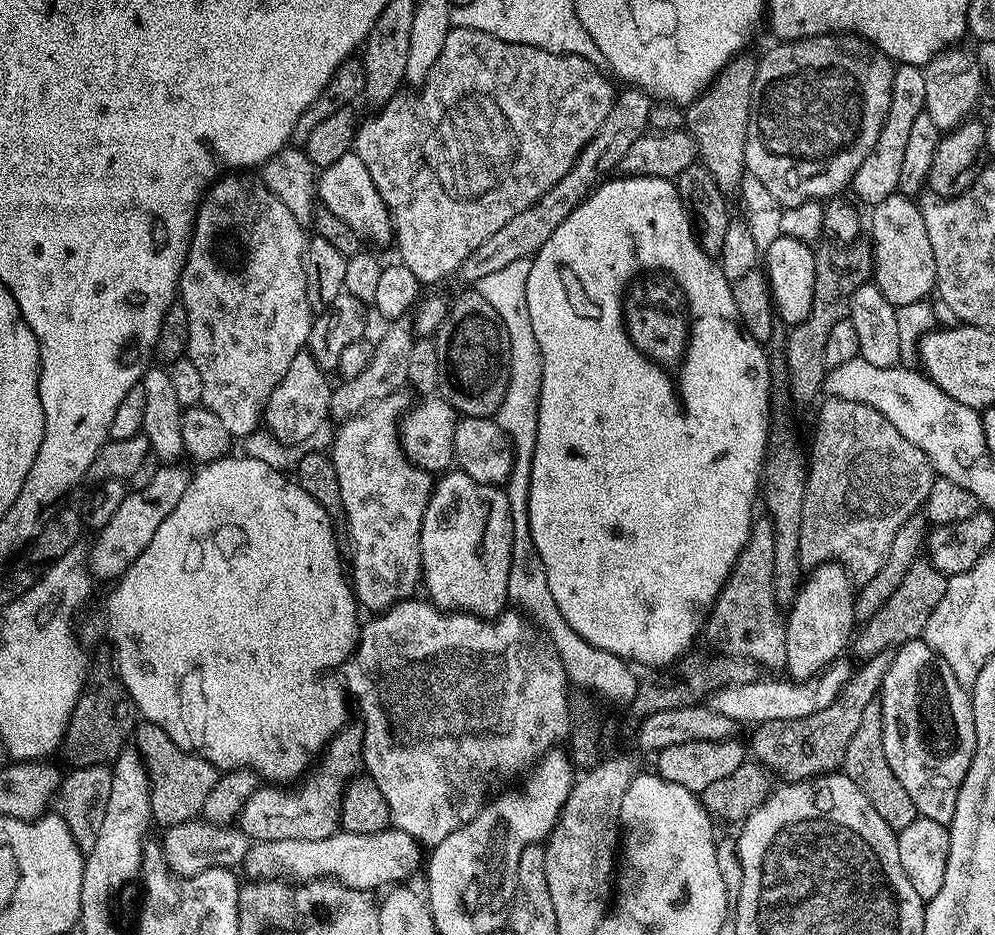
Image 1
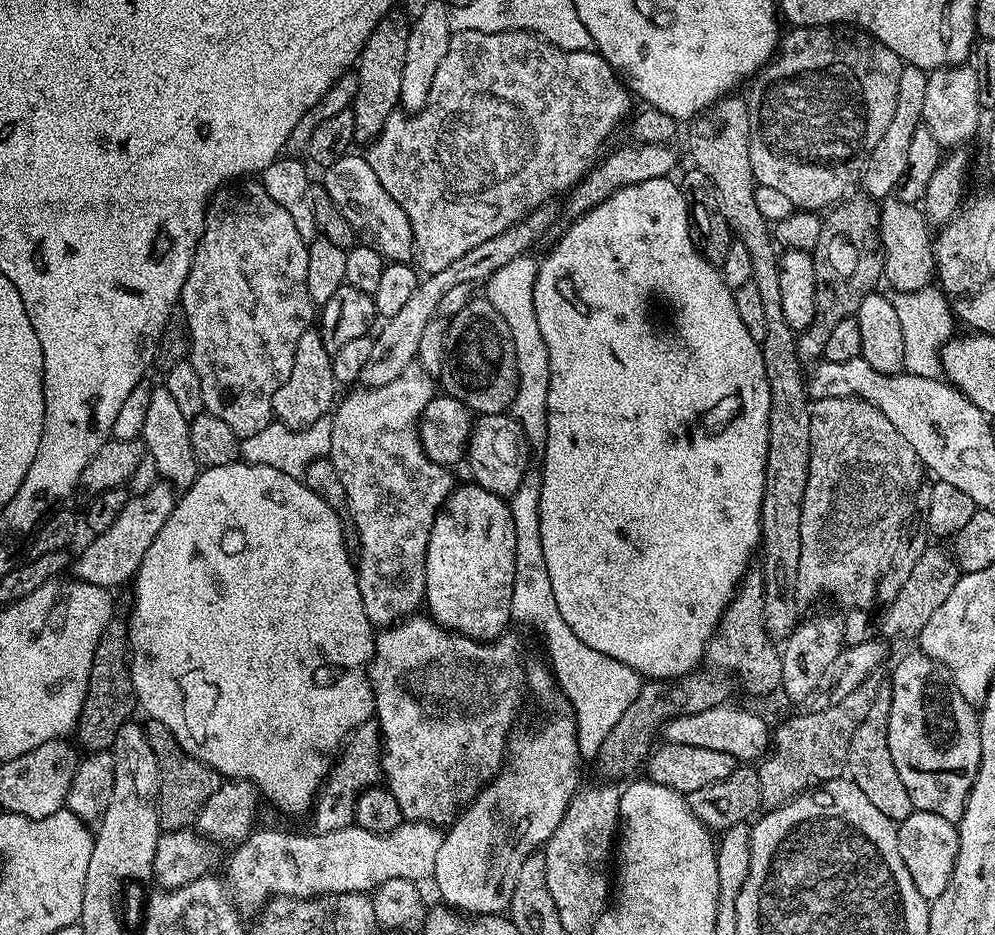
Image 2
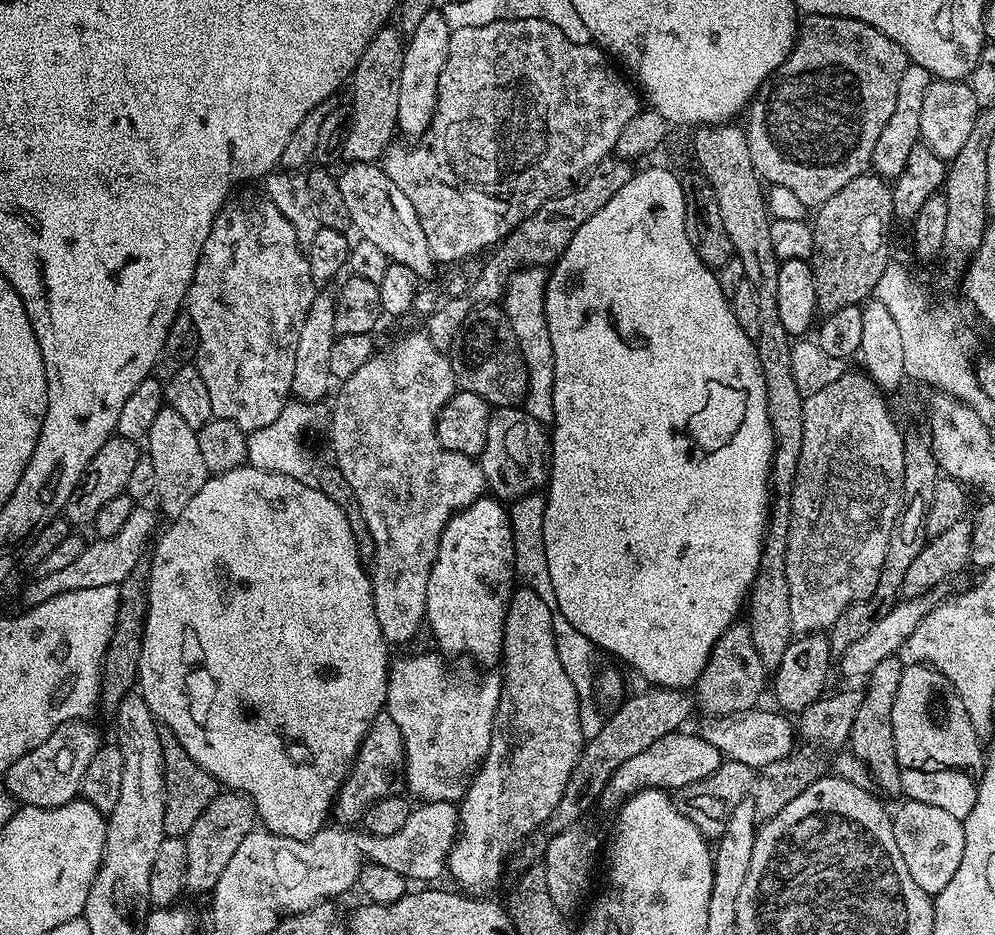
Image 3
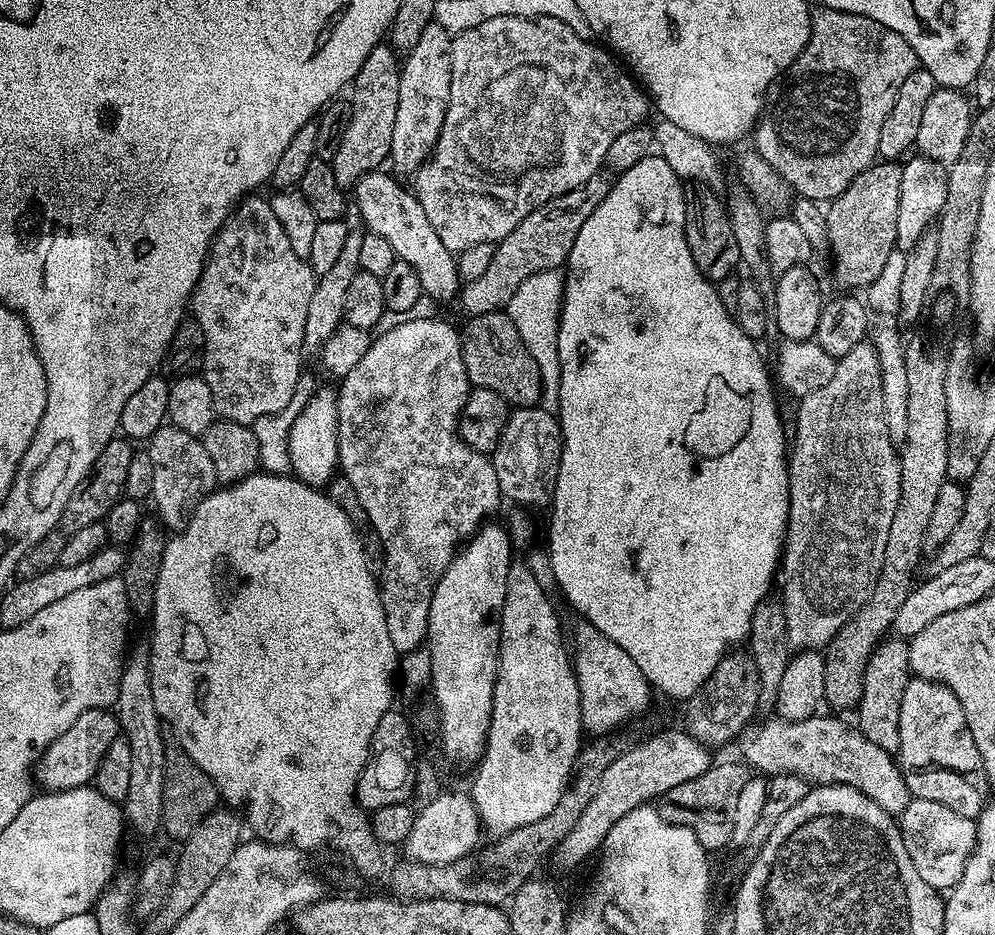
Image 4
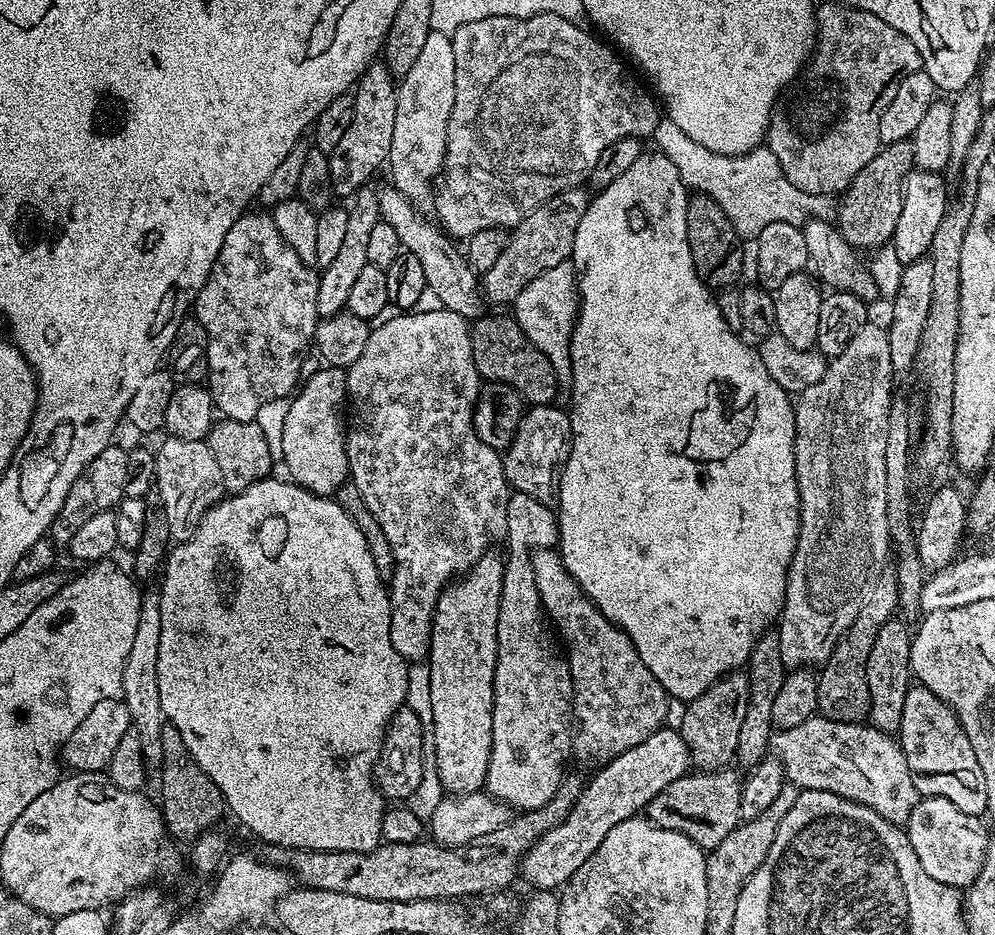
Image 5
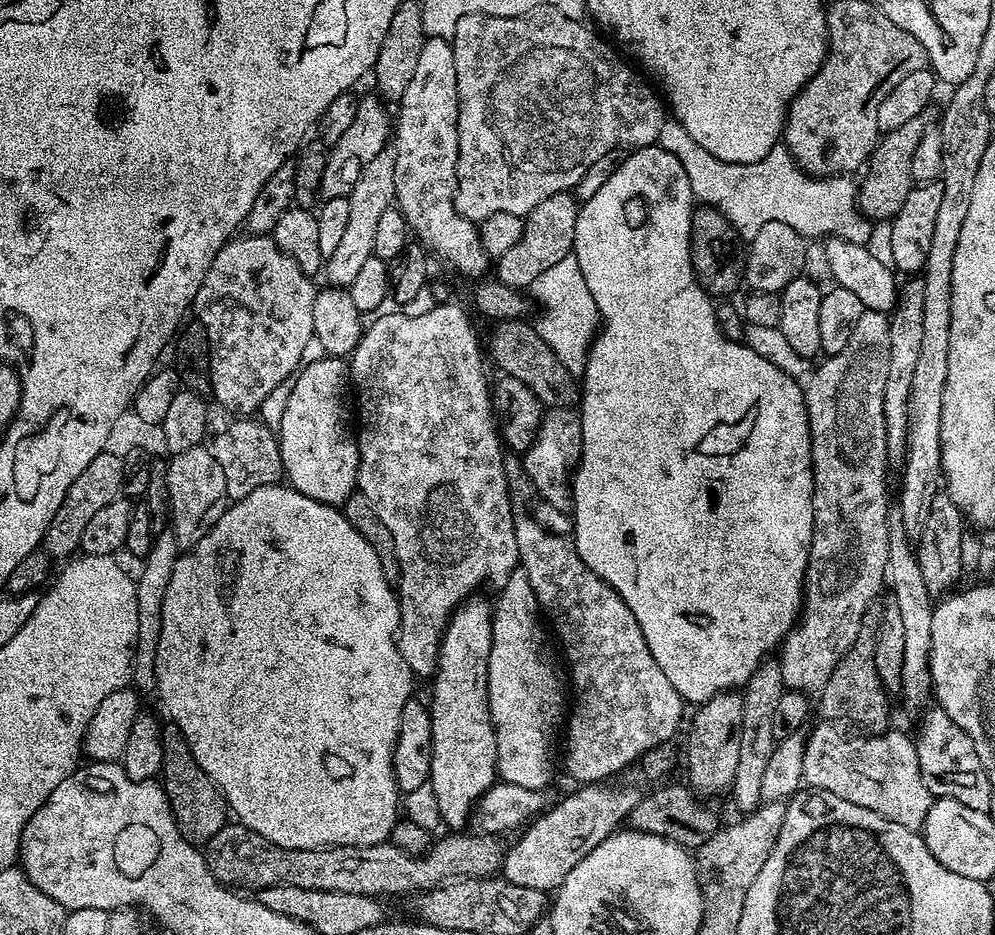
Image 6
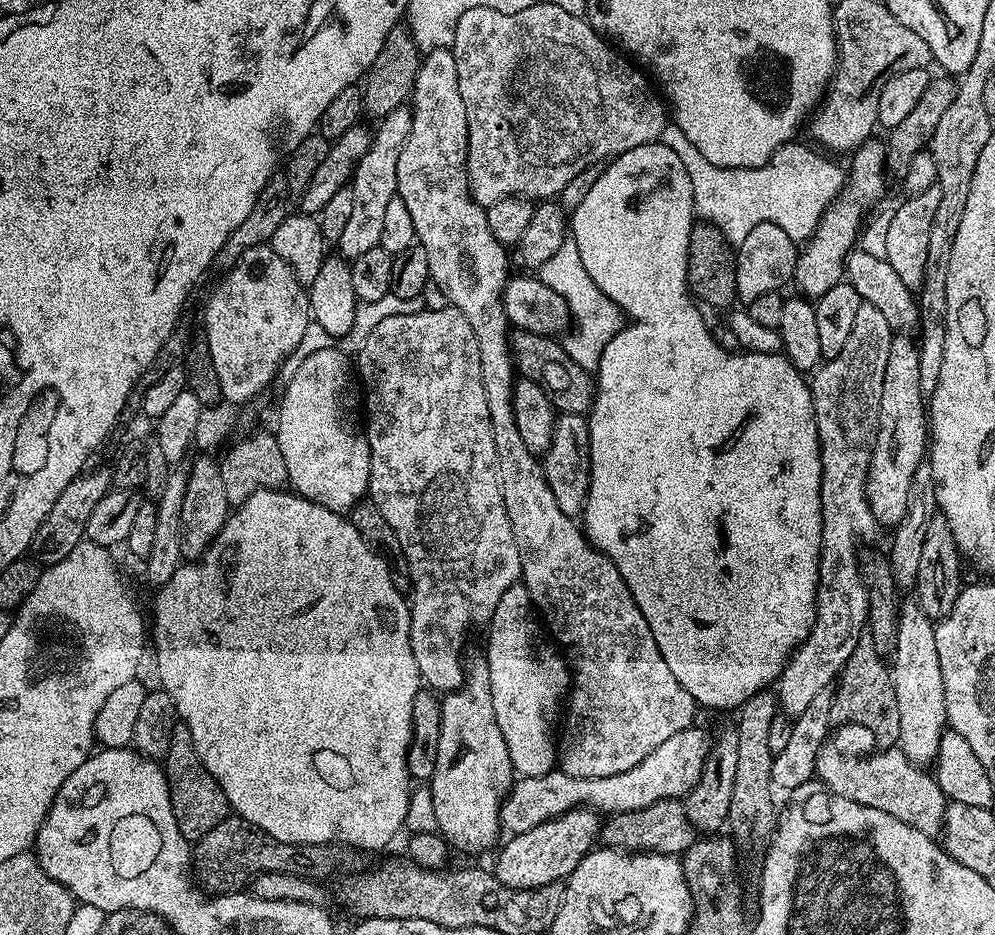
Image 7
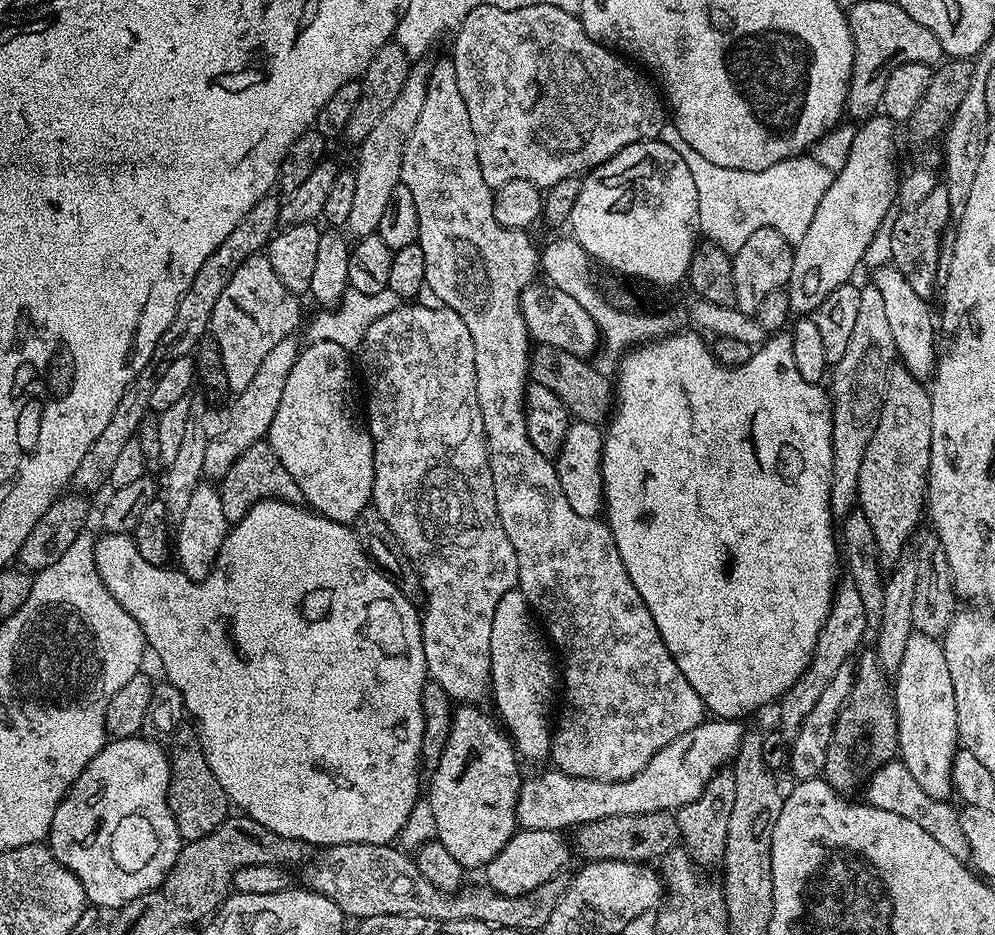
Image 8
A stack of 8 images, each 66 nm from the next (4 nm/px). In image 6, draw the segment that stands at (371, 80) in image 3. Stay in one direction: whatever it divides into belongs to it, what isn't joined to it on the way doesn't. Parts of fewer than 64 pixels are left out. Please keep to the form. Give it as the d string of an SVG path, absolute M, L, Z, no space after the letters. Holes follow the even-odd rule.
M371 95L359 97L360 105L358 114L354 114L354 123L344 131L342 138L338 138L338 142L334 142L327 149L326 170L322 170L320 182L319 199L321 201L347 197L351 194L354 190L354 182L358 182L358 178L362 174L362 166L366 166L366 162L370 162L375 155L389 145L390 137L394 132L390 112L388 116L387 110L384 109L385 101L379 95Z

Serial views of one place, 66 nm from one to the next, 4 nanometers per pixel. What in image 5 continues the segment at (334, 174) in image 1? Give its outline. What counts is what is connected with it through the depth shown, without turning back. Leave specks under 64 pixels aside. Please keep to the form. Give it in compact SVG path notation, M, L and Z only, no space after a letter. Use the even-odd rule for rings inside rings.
M385 186L379 189L380 198L380 215L384 221L390 226L394 226L394 234L398 234L401 249L410 254L414 254L414 258L418 258L418 263L422 265L422 274L426 274L426 282L428 288L434 290L434 294L438 294L438 298L442 302L442 308L449 308L454 314L464 317L469 322L475 322L482 315L482 284L478 279L478 273L468 264L467 255L463 251L460 252L456 248L452 248L453 241L447 232L441 230L431 219L427 220L423 216L421 209L413 204L411 200L404 197L397 188Z

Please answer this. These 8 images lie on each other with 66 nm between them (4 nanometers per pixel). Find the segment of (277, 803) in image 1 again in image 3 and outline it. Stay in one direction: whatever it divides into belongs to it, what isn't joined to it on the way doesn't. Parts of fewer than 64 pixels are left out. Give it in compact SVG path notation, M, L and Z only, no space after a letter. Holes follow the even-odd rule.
M387 710L382 711L376 715L374 718L374 722L370 722L368 724L368 732L362 738L362 742L360 743L360 748L356 752L356 761L352 764L352 769L348 771L348 777L344 779L344 785L340 788L339 794L336 795L336 799L334 801L334 820L337 825L340 826L356 826L361 823L364 811L366 811L369 806L371 806L374 802L381 800L382 798L386 798L387 796L393 795L397 791L396 788L396 780L398 784L398 777L401 775L402 769L404 766L404 743L402 742L402 736L400 731L398 730L398 726L394 726L394 718L390 718L390 714Z

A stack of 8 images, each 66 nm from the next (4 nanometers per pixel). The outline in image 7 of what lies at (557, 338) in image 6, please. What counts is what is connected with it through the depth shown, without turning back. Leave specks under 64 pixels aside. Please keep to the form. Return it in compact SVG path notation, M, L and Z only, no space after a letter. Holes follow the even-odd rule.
M565 238L562 246L558 246L558 251L546 262L542 262L538 269L538 279L550 286L554 294L560 294L568 307L572 329L562 340L566 354L578 362L582 370L595 373L600 365L602 350L606 350L610 338L614 338L614 334L618 334L626 323L624 313L613 300L602 294L602 290L598 290L594 278L586 274L586 266L582 266L582 254L578 254L578 246L570 238Z

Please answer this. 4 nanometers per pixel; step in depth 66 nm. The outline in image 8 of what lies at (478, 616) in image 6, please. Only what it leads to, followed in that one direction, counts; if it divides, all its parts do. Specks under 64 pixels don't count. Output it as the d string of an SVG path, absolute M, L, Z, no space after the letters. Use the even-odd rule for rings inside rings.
M460 706L455 709L442 758L438 766L431 769L432 785L426 788L430 810L434 810L436 839L442 842L442 846L446 846L446 850L450 850L450 854L454 854L454 858L458 858L466 870L483 869L518 830L516 802L522 783L521 761L511 739L502 731L497 717L487 716L482 709L480 706Z

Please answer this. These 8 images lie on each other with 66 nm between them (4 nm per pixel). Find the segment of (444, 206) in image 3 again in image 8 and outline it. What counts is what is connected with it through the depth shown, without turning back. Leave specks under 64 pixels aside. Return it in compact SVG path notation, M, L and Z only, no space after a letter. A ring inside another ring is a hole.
M538 2L534 6L518 10L498 10L498 6L478 6L470 10L470 14L466 14L466 18L460 21L454 32L455 36L456 45L450 52L450 59L454 62L454 74L458 74L458 90L462 90L462 102L466 102L466 110L470 113L470 126L474 126L474 138L478 146L478 166L482 166L482 178L486 178L486 182L493 190L501 188L506 182L514 182L516 178L526 178L526 182L534 182L542 190L547 190L550 186L562 182L562 178L591 172L603 160L608 160L614 154L618 154L618 150L634 142L657 139L662 126L666 123L665 101L655 87L652 89L648 85L649 77L639 67L629 63L623 55L590 38L582 26L579 15L566 14L566 10L558 10L558 6L554 6L551 2ZM476 32L508 32L500 44L504 57L494 61L489 66L488 72L481 74L480 81L476 81Z

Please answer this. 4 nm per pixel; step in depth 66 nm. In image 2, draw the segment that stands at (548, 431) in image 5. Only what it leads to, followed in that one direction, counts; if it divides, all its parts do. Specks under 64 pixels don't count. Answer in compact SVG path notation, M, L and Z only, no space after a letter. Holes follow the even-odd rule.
M511 414L477 415L472 425L472 433L468 436L466 449L466 465L472 471L471 479L480 487L490 490L490 494L498 494L510 498L514 490L529 475L528 448L530 442L524 437L522 426Z

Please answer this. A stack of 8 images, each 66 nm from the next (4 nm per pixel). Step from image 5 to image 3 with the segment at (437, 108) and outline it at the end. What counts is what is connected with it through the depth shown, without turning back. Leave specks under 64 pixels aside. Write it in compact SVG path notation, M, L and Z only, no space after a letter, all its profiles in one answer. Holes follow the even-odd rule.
M433 10L422 17L422 22L418 22L418 30L407 37L402 58L402 78L398 82L396 127L411 138L420 137L434 118L434 110L438 106L438 78L442 66L446 66L452 30L443 11Z

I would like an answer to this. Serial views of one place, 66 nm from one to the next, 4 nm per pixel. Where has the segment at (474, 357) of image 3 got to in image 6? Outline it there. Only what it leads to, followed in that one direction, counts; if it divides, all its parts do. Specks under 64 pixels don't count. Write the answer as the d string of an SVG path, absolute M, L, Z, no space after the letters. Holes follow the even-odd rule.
M527 319L501 320L493 323L492 337L486 340L486 352L501 369L505 376L518 378L518 382L526 382L530 390L540 400L540 403L548 408L566 408L575 405L578 400L578 384L574 377L558 362L558 354L542 342L542 338L536 332Z

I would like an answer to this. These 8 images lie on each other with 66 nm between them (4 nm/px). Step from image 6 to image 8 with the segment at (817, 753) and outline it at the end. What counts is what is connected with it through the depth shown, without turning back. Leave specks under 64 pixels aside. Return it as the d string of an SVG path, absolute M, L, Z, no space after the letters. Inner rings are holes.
M899 762L879 765L873 772L876 773L868 780L867 803L894 814L902 814L902 818L910 818L910 822L918 822L918 826L922 826L922 830L926 830L926 834L930 834L934 842L939 842L943 848L950 850L954 858L962 861L969 859L966 836L960 825L960 812L956 808L952 809L948 800L930 798L930 794L926 794L922 786L918 786L914 774L910 774L910 770L906 770L906 766Z

